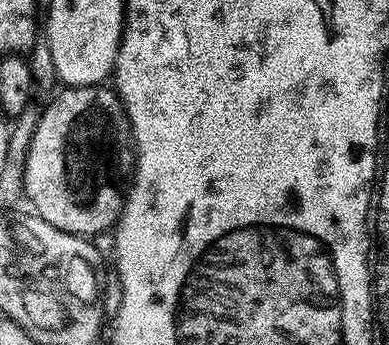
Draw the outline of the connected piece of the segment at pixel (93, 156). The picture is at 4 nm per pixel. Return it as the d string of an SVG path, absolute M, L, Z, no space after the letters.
M110 86L67 87L61 91L42 109L28 147L24 196L29 201L31 198L30 210L49 225L70 235L98 237L110 232L123 212L125 191L119 182L133 167L131 123Z

